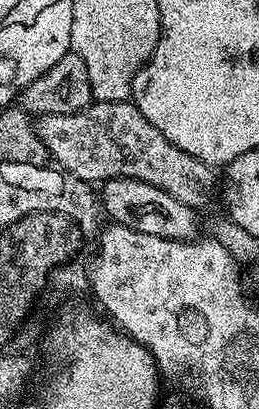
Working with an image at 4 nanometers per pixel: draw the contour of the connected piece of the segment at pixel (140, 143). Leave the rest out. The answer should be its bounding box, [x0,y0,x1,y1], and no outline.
[36,101,219,209]

